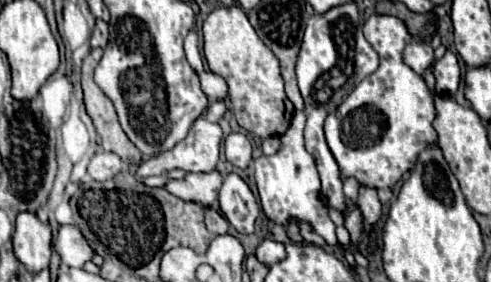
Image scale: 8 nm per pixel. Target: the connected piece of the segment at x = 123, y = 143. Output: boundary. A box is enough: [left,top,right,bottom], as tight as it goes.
[82,49,142,165]

